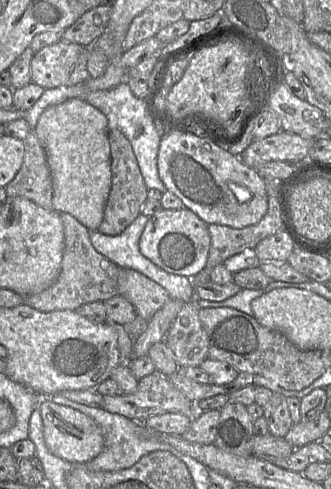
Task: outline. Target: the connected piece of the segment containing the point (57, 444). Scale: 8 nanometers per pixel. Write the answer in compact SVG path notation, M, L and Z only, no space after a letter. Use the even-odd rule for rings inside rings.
M50 397L42 398L38 410L42 417L45 444L54 456L72 464L86 464L103 450L102 429L92 418L70 407L58 405Z

